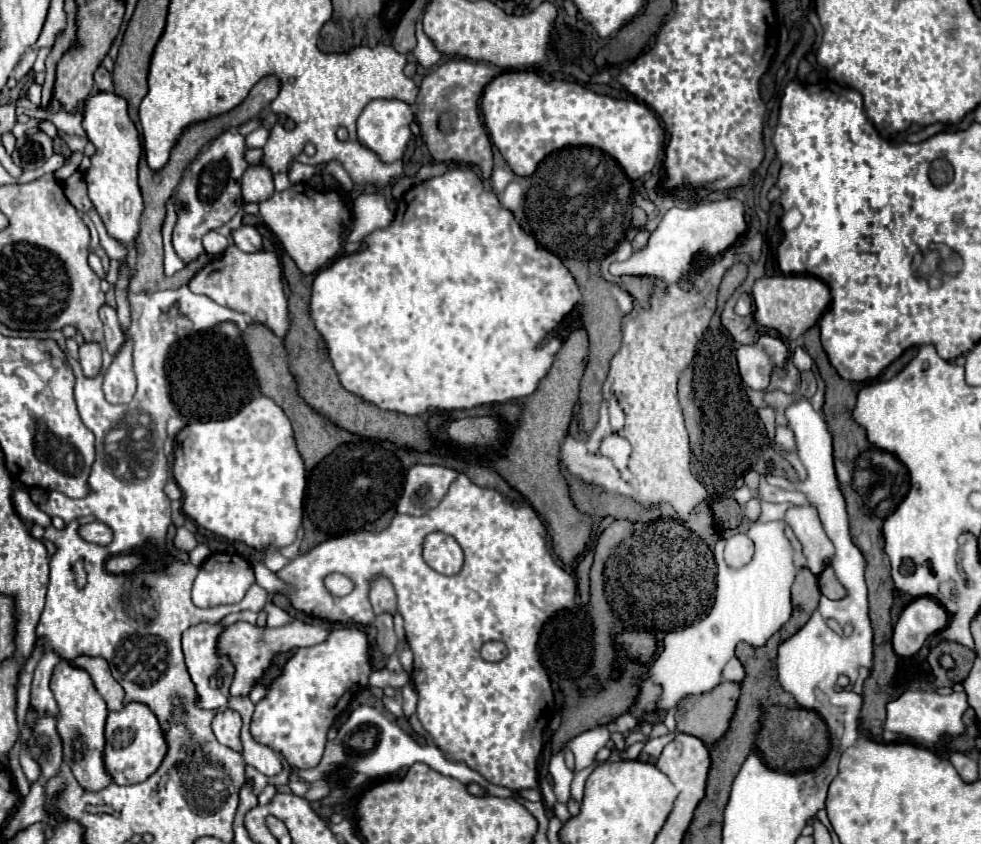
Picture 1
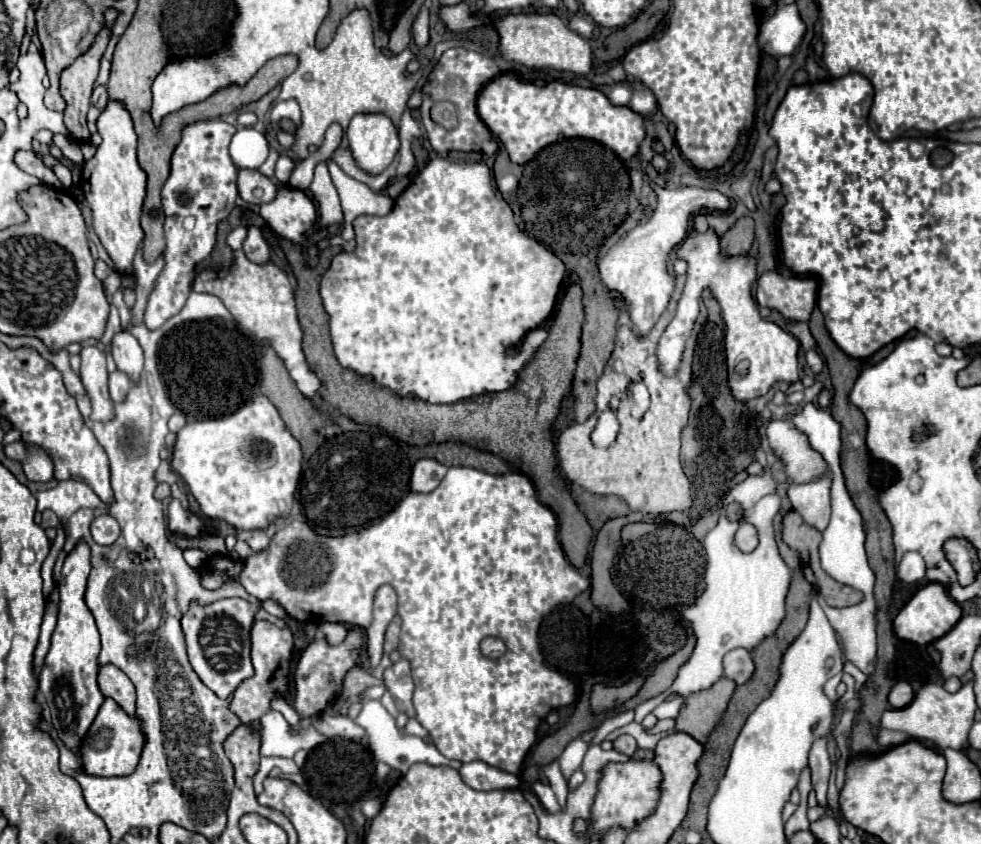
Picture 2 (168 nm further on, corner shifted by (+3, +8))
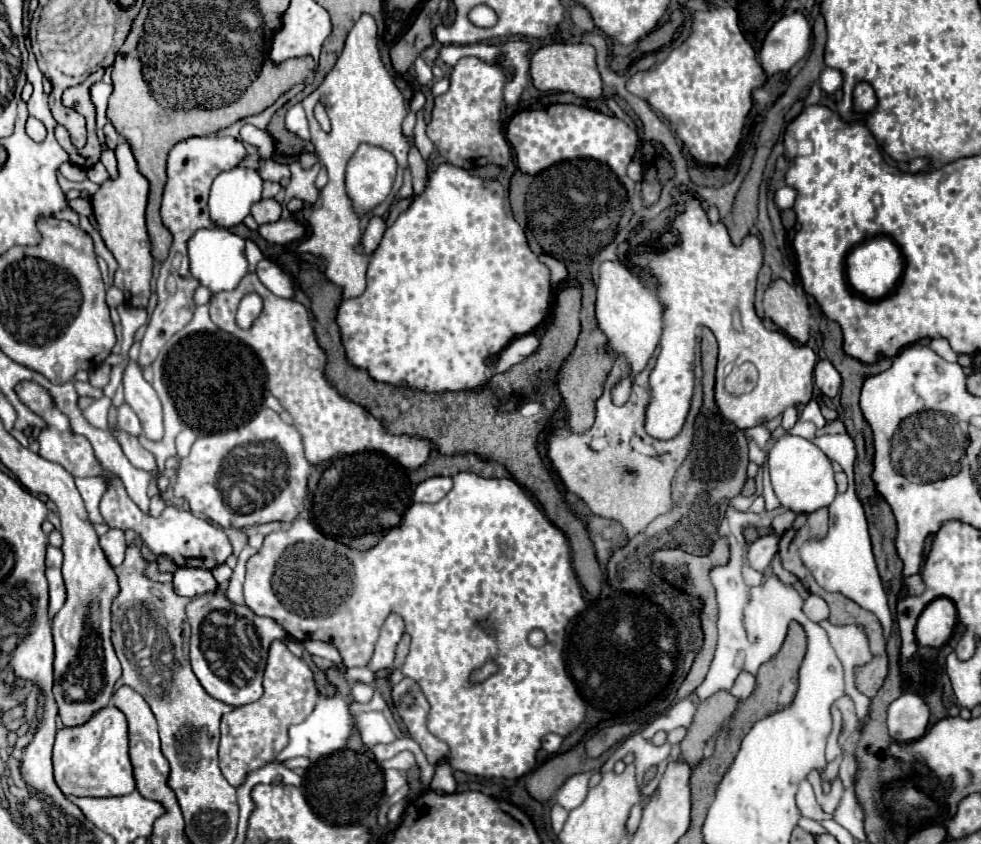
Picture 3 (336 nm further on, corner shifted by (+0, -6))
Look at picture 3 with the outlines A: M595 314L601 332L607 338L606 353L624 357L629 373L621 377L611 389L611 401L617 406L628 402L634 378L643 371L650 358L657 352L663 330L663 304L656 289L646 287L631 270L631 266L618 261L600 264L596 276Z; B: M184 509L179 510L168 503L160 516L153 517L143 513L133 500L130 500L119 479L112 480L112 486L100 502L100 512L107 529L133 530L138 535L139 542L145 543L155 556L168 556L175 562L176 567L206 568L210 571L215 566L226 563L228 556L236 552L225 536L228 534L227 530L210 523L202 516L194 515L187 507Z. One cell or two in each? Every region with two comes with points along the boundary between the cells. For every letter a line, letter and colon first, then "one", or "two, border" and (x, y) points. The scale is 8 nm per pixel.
A: one
B: one

